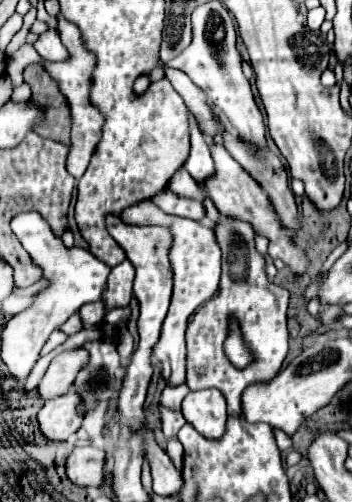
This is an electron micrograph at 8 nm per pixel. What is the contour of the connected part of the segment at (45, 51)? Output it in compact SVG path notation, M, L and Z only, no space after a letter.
M45 31L37 37L37 41L33 43L35 51L45 59L45 61L61 61L67 57L67 51L63 49L63 43L59 41L57 31Z

